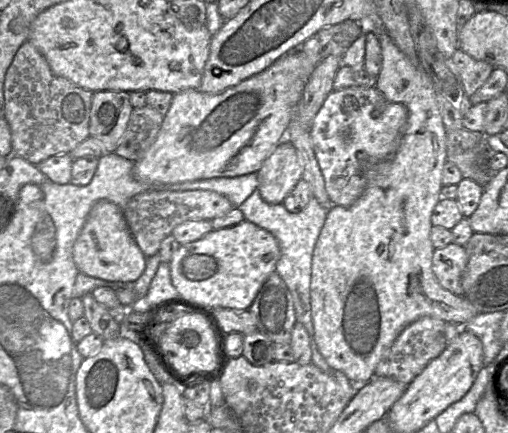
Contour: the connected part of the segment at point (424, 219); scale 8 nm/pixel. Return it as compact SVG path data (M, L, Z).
M386 31L380 32L378 35L383 63L381 72L377 77L375 87L384 95L387 101L392 103L401 103L408 109L407 123L404 127L399 147L391 159L377 162L372 165L370 163L364 163L366 165L365 174L367 185L361 196L354 202L354 204L349 207L332 205L328 209L326 221L317 240L312 259L310 297L314 339L320 354L323 356L327 364L331 368L344 373L353 384L367 383L374 377L375 368L381 360L384 352L393 344L404 328L417 319L429 316L441 319L445 322L451 322L456 325L463 326L478 314L477 309L465 297L457 296L444 289L439 284L432 271L432 256L435 248L430 240L430 232L432 228L431 215L434 207L441 199L441 188L443 187L442 172L443 167L447 162L447 129L443 123L440 106L432 80L421 67L421 62L420 66L414 66L408 57L394 44Z

